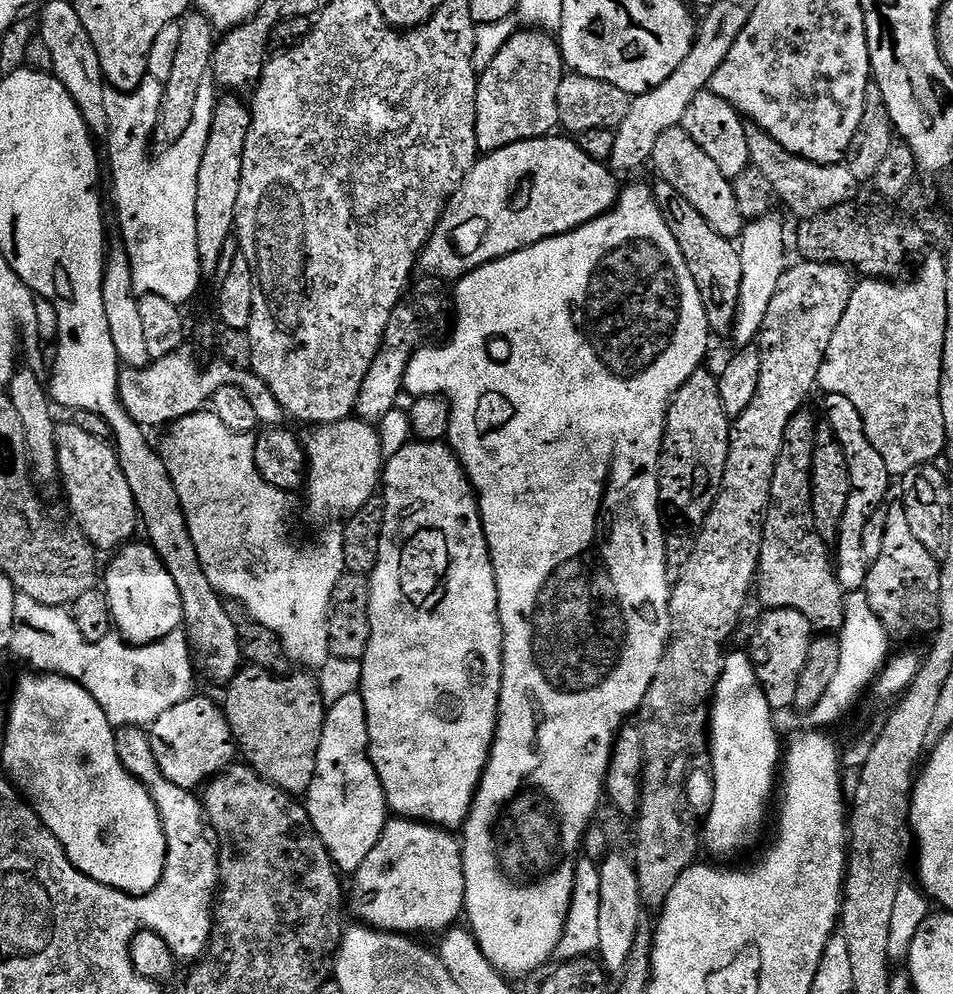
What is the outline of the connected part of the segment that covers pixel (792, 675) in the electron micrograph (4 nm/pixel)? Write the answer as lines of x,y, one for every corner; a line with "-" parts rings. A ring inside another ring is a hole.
769,608
765,616
756,624
756,633
752,636
750,655
758,682
766,694
766,702
773,710
792,708
796,702
802,670
810,654
814,639
812,624
798,610
789,608

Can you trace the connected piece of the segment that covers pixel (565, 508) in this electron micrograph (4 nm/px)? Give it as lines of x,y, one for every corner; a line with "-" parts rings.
632,184
629,188
625,187
621,191
619,200
612,207
611,212
604,216
592,220
589,224
575,228
573,232
567,232
561,236
555,236
549,240
538,242
529,248
518,250
509,256
503,256
497,260
492,260
488,264
483,264
480,268
475,268
470,274
461,276
455,281
456,288
456,329
452,332
452,341
449,344
440,344
437,348
425,346
417,348
410,366
406,370
404,387
409,397
417,396
439,396
447,400
452,408
450,418
450,430
448,431
447,443
460,460
464,472
468,475
468,481
472,483
472,491
476,494
476,500
480,504
480,517
482,526
486,534
486,542
490,550
492,565
496,571
496,585
498,586
498,614
502,622
502,634
504,635
504,673
502,674
502,690
500,691
500,716
496,719
496,740
492,744
492,753
488,755
488,765
480,779
480,785
476,791
476,796
472,800
472,809
468,819
464,821
462,829
462,851
464,853
464,877
466,878
466,894
464,895
464,912
466,913
467,927
475,936
482,954
492,965
505,977
524,976
527,972
536,972
548,959
556,956
556,947
564,933
566,918
570,910
570,902
574,894
574,882
576,881
576,864
582,858
584,838
588,835
592,820
596,816
596,811
600,808
600,795
604,792
604,779
608,776
608,767
612,764
612,747
616,744
616,731
624,724
627,716
635,717
639,713
640,707
644,705
646,694
662,666
662,658
668,650
668,642
672,635
672,623
668,613
668,603
672,597
672,590
666,578
666,550
664,549
664,539
666,529
660,525
660,455
664,449
664,427
668,417
668,408
672,405
674,394
687,382
690,374
694,374
705,363
704,355
708,352
708,336
710,329
706,310
702,306
702,294
698,294
698,286
694,286
694,274
690,274
690,266
686,266
686,258
682,258
682,250
678,250
678,242
674,234
670,234
670,226
658,206
658,202
653,196
653,189
647,184

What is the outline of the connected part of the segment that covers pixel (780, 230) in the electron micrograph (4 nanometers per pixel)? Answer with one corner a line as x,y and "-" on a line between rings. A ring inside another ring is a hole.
765,214
759,220
745,223
743,232
738,237
738,247
742,258
742,290
738,294
738,310
736,321
732,327
731,339
737,340
737,345
748,346
759,337
762,322
766,320
766,310
770,310
770,301
774,298
774,290
778,290
778,282
782,282
782,274
786,267
784,261
784,224
773,214

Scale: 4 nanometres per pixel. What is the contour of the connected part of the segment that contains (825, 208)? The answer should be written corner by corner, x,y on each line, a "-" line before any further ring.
745,123
746,146
750,150
751,167
756,168
766,178
769,189
780,195
785,206
796,215
797,219
816,217
820,213
829,212
840,204
855,201
857,180
844,162
838,164
815,164
801,156
790,154
766,130
757,124

